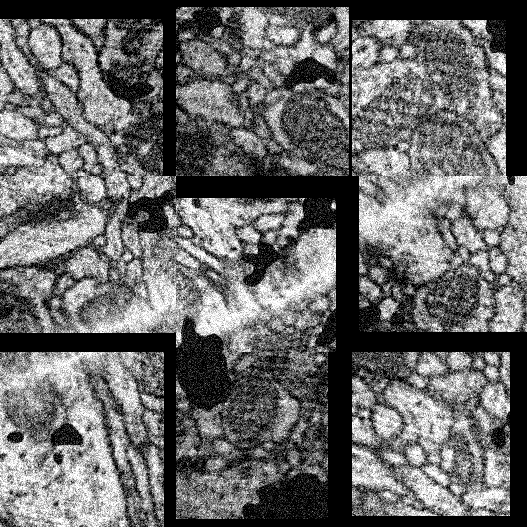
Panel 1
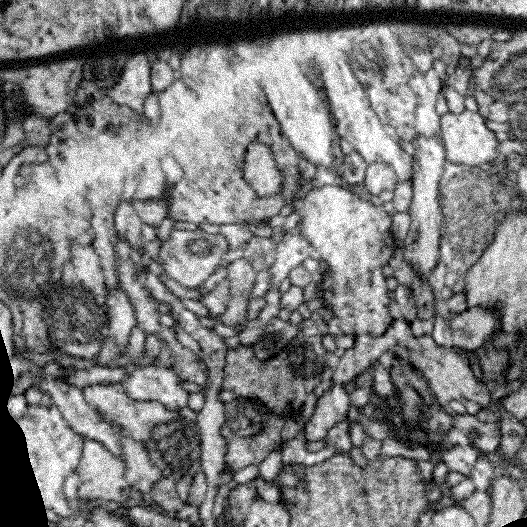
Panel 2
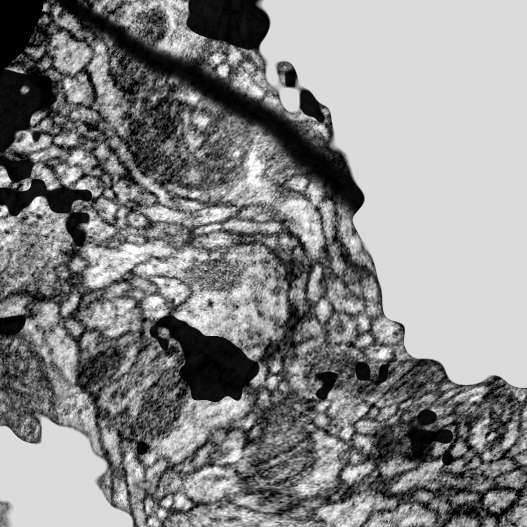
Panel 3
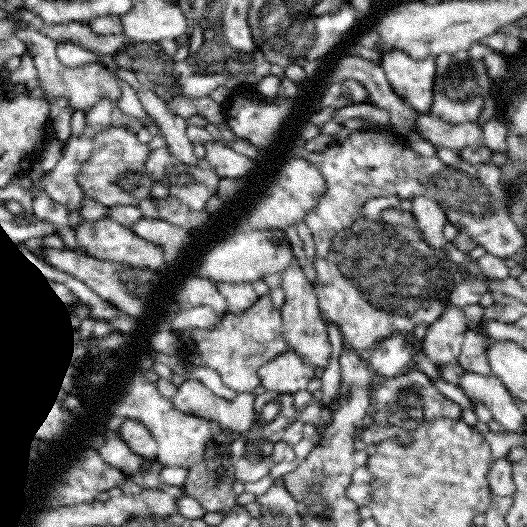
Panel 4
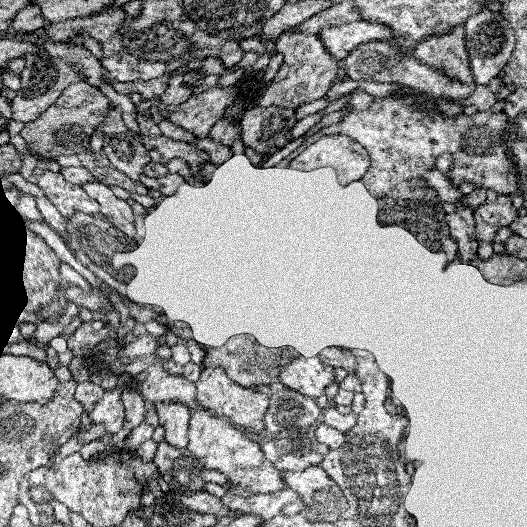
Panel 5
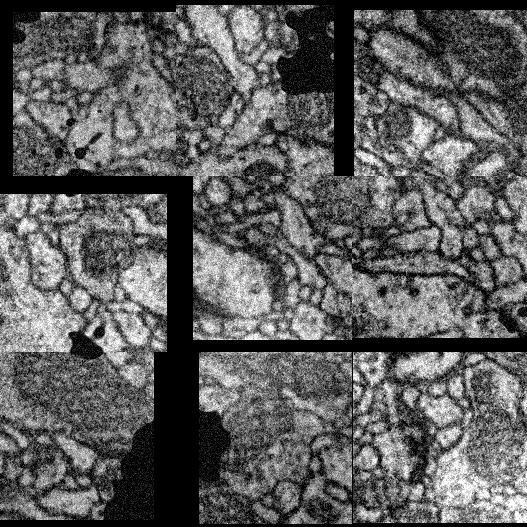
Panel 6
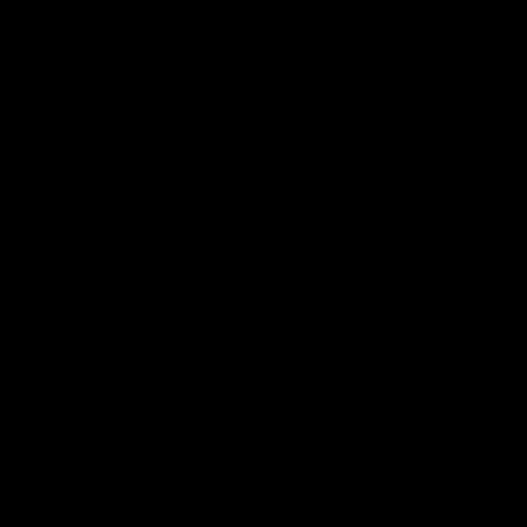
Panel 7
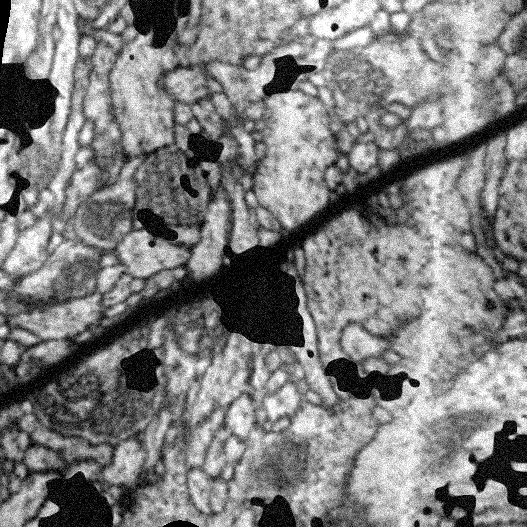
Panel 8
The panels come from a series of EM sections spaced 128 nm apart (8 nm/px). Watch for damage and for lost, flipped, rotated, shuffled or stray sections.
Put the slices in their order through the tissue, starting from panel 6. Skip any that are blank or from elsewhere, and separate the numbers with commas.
6, 1, 3, 8, 2, 5, 4

